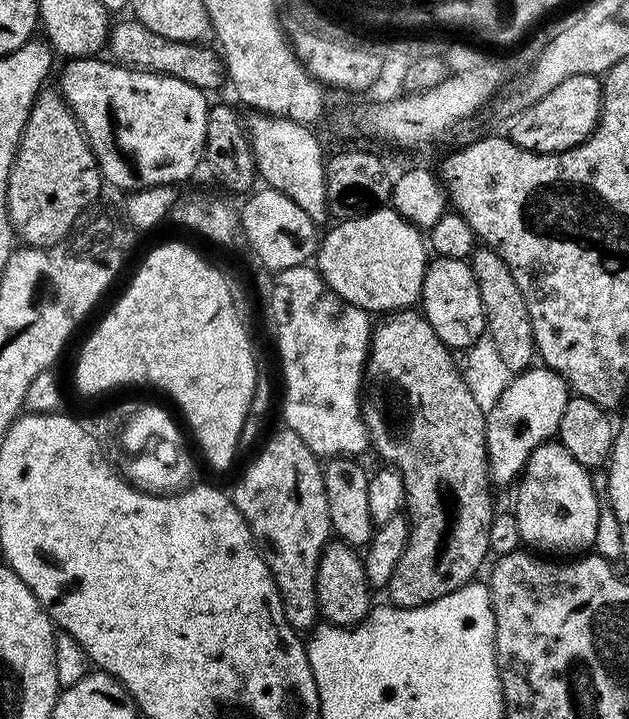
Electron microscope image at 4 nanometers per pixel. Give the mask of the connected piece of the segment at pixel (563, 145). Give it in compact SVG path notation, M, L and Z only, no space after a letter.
M578 74L574 78L566 78L566 82L554 86L550 94L515 113L507 121L506 135L519 148L531 152L565 152L590 138L600 121L603 101L604 85L600 76Z

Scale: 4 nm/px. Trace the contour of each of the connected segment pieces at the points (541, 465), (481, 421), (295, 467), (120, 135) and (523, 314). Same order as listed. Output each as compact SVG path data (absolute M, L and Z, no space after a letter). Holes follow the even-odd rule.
M559 442L542 444L530 454L519 488L514 511L521 541L529 549L544 554L580 554L595 545L600 506L589 469L574 462Z
M416 310L393 311L385 315L381 324L377 323L372 329L372 342L368 346L368 363L364 365L364 385L362 388L362 415L364 424L368 428L368 438L371 447L376 448L378 455L384 459L385 465L391 466L401 476L404 483L404 504L406 505L406 515L408 517L408 541L406 550L402 558L398 558L398 566L394 566L394 574L390 574L390 582L386 589L391 603L397 608L417 608L426 606L438 598L446 598L454 590L458 590L463 584L471 584L477 579L476 571L489 559L490 553L490 522L494 515L492 508L492 492L494 485L492 478L488 474L488 451L486 450L486 410L478 406L474 396L470 394L470 389L464 381L464 373L452 361L453 353L434 334L434 326Z
M286 426L268 440L268 445L256 456L256 461L244 472L240 480L241 488L231 489L233 504L239 507L245 522L252 530L260 555L268 562L274 582L280 591L282 606L290 626L297 630L311 629L318 620L316 607L316 571L318 558L325 544L329 543L332 523L330 510L326 506L326 490L321 461L309 450L306 442L298 438Z
M104 58L69 59L60 76L58 91L80 123L80 129L84 131L88 145L96 156L101 177L107 183L109 180L116 188L124 188L123 190L176 186L179 180L186 179L202 164L210 100L190 82L163 76L161 72L125 68L123 64L100 59Z
M478 246L470 257L474 282L478 282L478 294L482 298L486 317L486 334L494 340L496 355L504 363L503 371L508 374L519 374L533 367L537 359L536 339L526 310L526 298L510 274L510 266L500 254L487 246ZM533 359L533 360L532 360Z

